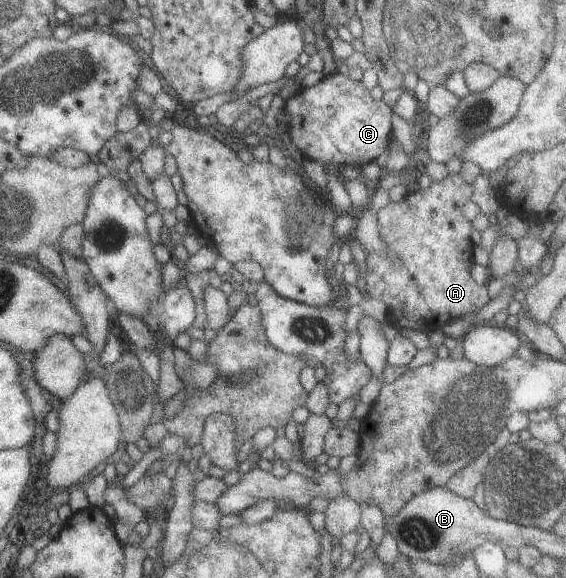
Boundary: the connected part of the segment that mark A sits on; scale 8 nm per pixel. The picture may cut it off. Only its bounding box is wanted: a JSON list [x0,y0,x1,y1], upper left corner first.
[364,174,489,333]

